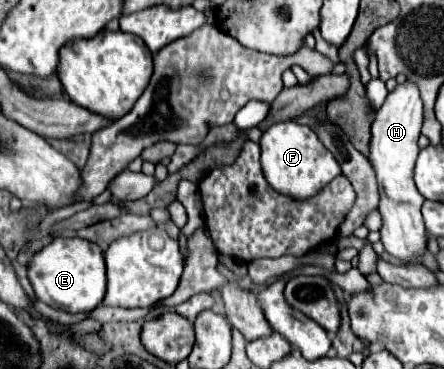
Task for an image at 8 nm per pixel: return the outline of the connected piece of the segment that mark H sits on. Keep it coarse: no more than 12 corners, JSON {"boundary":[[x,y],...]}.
{"boundary":[[405,80],[375,112],[369,160],[381,242],[421,264],[427,230],[413,168],[423,100]]}

